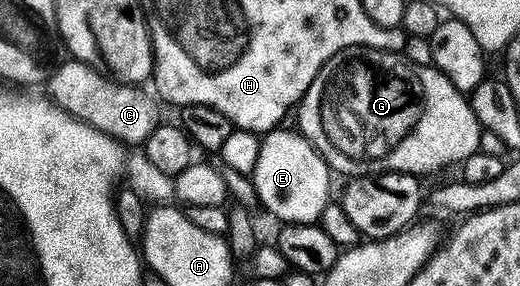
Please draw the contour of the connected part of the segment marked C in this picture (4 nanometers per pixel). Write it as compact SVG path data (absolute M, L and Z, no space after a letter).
M63 62L58 71L50 77L48 89L54 97L52 102L55 107L77 118L85 126L91 126L94 130L107 134L120 144L128 142L132 146L141 147L160 125L159 103L153 97L150 99L145 94L145 89L117 81L101 69L89 66L87 62Z

